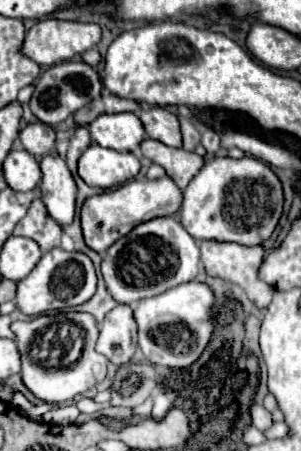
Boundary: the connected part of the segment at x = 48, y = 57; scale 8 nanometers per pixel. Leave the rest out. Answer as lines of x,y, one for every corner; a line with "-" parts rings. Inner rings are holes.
44,19
40,23
36,23
24,39
24,47
22,51
34,59
38,65
56,65
62,61
68,61
76,55
86,53
88,49
92,49
98,41
100,41
100,27
94,23
76,23
76,21
60,21
60,19

